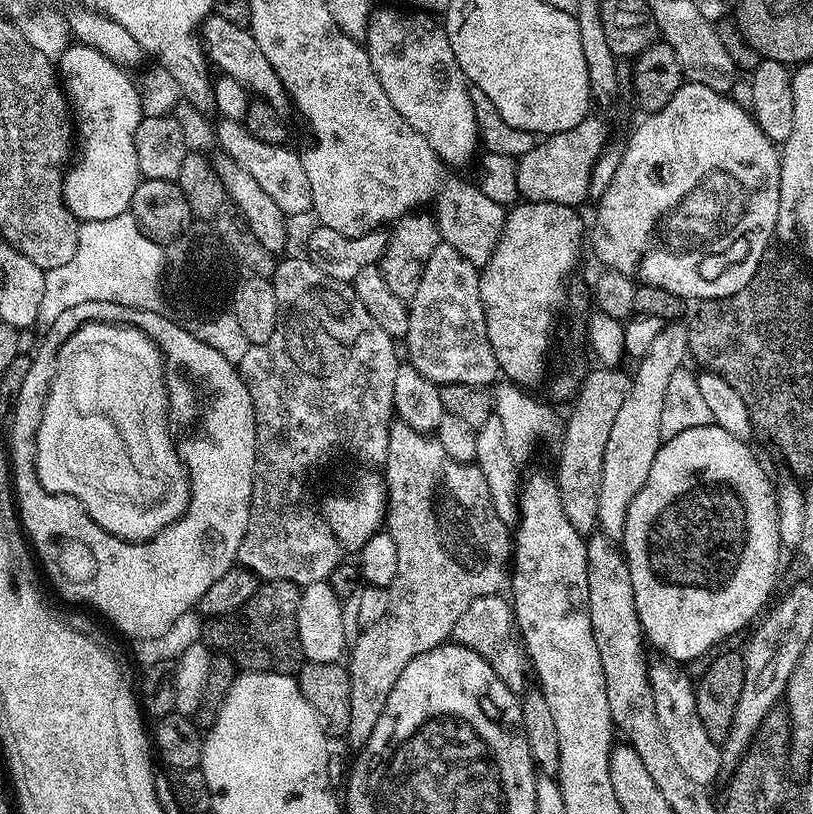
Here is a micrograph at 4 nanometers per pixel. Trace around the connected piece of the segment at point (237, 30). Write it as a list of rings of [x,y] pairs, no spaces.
[[[213,14],[204,22],[202,43],[209,61],[215,67],[217,64],[223,75],[232,76],[242,82],[259,99],[267,100],[275,108],[284,110],[289,107],[290,101],[284,89],[284,83],[280,81],[278,74],[270,66],[266,54],[262,54],[262,46],[258,46],[258,42],[245,25],[226,22],[226,18]]]

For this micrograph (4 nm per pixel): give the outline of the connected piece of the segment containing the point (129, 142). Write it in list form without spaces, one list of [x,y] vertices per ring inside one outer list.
[[[72,42],[58,59],[58,75],[68,98],[70,112],[74,117],[75,135],[78,137],[74,163],[67,169],[64,178],[64,204],[80,222],[118,218],[118,214],[129,211],[134,190],[142,179],[136,135],[145,114],[141,89],[137,81],[132,81],[127,74],[123,67],[111,61],[106,54],[79,42]]]

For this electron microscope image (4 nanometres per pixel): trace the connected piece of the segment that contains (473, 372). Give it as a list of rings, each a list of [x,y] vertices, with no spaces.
[[[441,243],[422,270],[422,282],[408,309],[408,356],[412,367],[435,384],[465,384],[482,388],[497,383],[501,375],[486,332],[480,273],[454,246]]]

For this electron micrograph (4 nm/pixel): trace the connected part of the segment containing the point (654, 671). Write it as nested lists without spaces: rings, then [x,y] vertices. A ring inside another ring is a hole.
[[[660,658],[649,667],[650,690],[654,694],[654,710],[658,714],[658,726],[662,726],[662,734],[666,738],[670,750],[678,766],[695,784],[709,786],[722,776],[720,765],[721,745],[715,744],[706,734],[706,726],[702,726],[702,718],[698,718],[696,690],[693,677],[683,672],[683,667]]]

